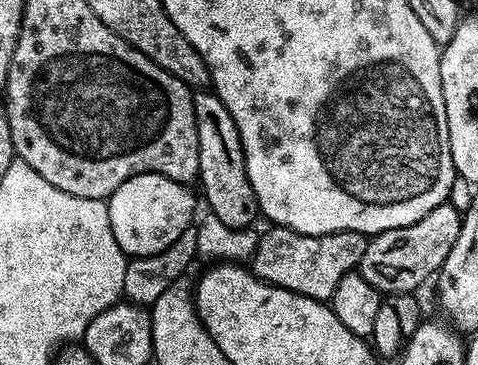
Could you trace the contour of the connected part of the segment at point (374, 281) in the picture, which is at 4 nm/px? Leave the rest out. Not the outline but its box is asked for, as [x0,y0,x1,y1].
[356,201,462,295]

